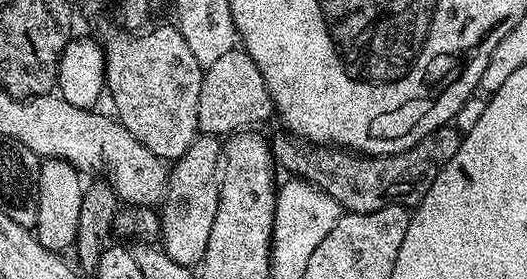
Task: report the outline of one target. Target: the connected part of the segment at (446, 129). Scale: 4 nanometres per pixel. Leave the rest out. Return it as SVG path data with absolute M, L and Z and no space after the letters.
M450 124L434 129L413 147L390 157L360 156L346 149L320 147L286 131L279 131L275 138L271 137L269 144L271 155L280 170L288 169L292 178L302 179L322 193L328 193L338 203L340 210L372 213L381 211L381 207L420 205L431 180L443 170L449 159L453 159L453 155L457 155L460 140L459 129Z

